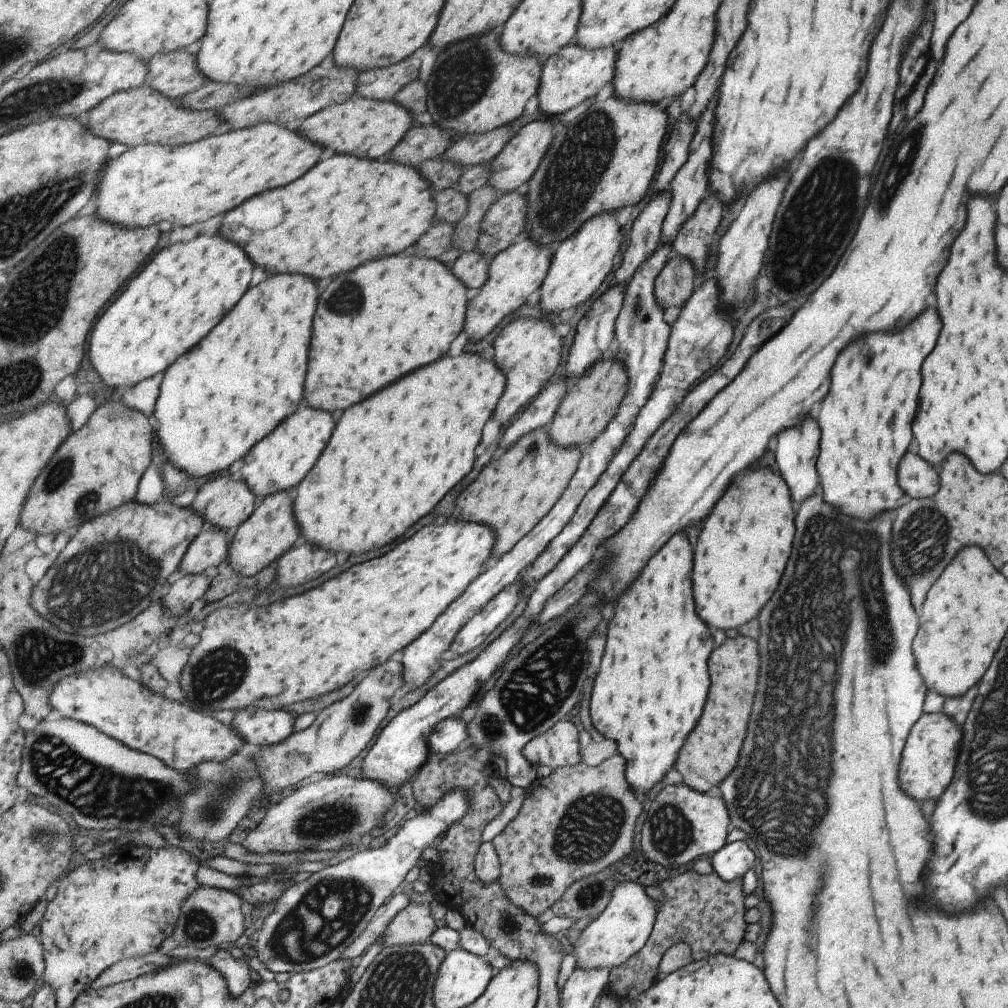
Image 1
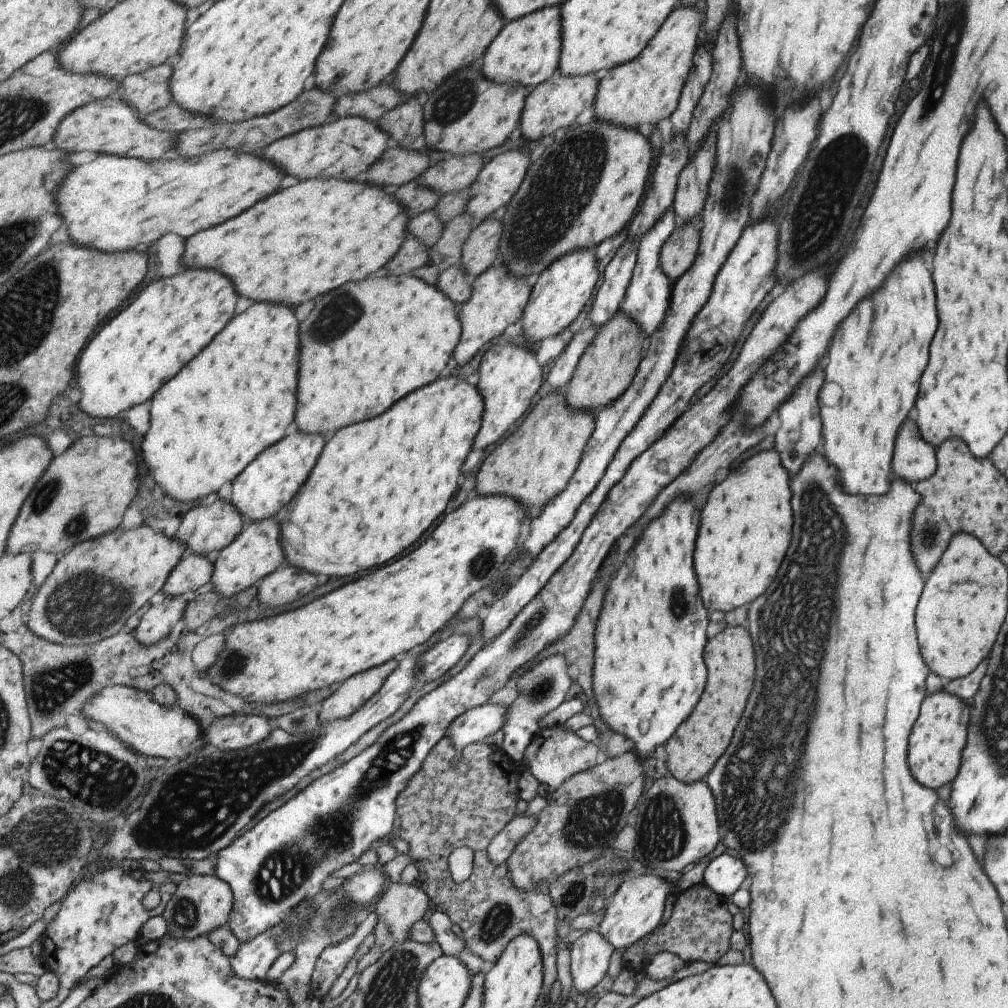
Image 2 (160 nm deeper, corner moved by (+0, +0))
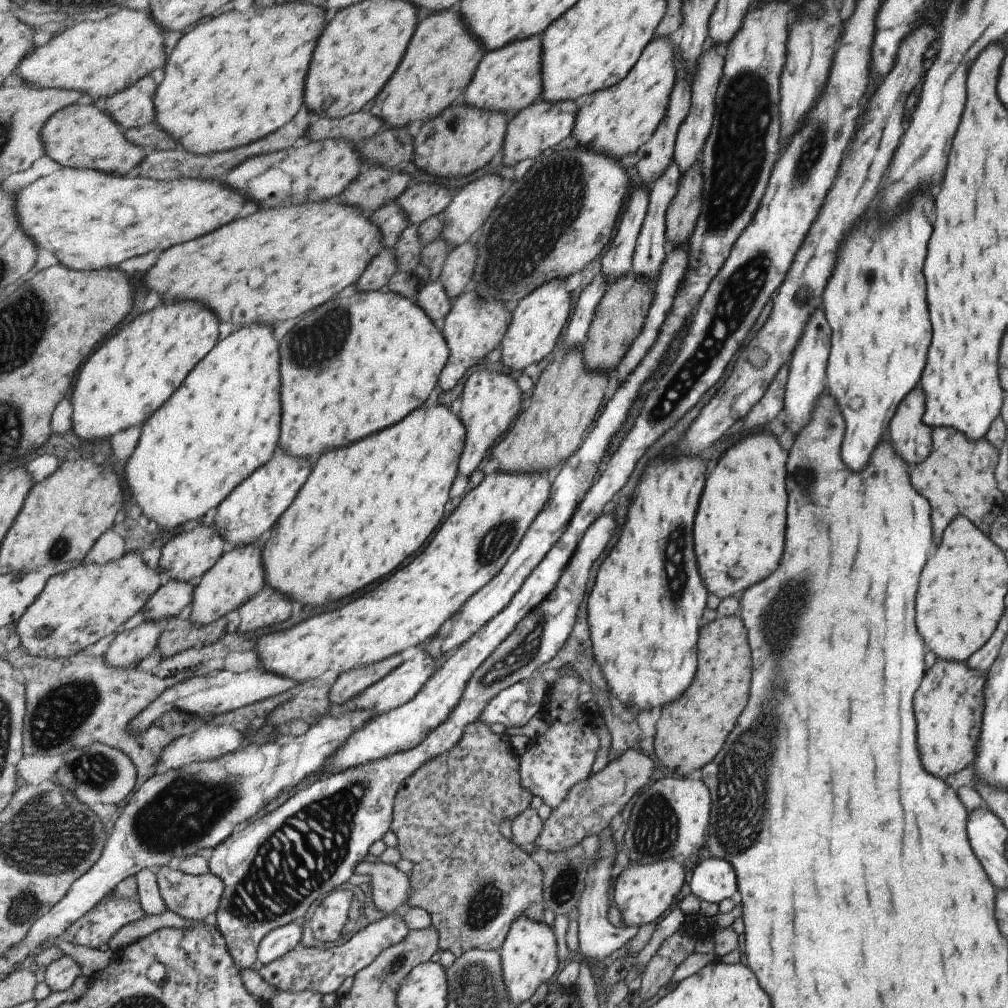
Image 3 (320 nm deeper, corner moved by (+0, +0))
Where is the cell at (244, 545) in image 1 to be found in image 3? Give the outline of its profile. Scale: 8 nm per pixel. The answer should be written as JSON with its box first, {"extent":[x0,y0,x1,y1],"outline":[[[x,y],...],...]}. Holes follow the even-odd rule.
{"extent":[190,542,266,627],"outline":[[[263,542],[246,547],[231,548],[217,565],[205,574],[194,588],[190,621],[202,627],[219,623],[219,618],[239,611],[247,601],[255,598],[266,587],[266,572],[262,561]]]}

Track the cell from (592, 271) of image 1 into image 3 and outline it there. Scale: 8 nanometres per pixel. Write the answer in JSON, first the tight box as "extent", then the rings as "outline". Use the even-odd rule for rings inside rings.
{"extent":[501,280,569,372],"outline":[[[554,280],[546,283],[534,293],[527,295],[511,312],[512,320],[504,336],[501,350],[502,364],[513,372],[525,370],[531,364],[540,364],[549,356],[567,326],[567,306],[569,294],[565,281]]]}

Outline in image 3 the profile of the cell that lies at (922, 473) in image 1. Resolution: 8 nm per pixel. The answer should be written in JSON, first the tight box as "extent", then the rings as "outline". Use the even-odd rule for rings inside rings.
{"extent":[889,386,931,464],"outline":[[[915,386],[913,392],[909,392],[909,396],[905,396],[897,406],[889,422],[889,440],[907,464],[921,462],[923,456],[929,454],[931,430],[921,422],[923,402],[923,392]]]}

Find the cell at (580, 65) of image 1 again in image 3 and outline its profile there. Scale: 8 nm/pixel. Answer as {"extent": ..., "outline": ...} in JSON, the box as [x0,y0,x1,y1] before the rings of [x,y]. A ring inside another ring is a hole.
{"extent":[502,98,578,166],"outline":[[[541,98],[538,102],[523,109],[517,116],[514,116],[511,123],[508,124],[508,131],[502,148],[502,163],[507,166],[514,166],[521,160],[533,159],[535,161],[542,156],[547,148],[553,148],[559,142],[563,142],[573,128],[578,101],[550,103]]]}

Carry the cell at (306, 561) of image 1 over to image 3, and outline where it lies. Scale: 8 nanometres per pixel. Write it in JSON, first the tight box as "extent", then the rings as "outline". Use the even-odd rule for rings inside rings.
{"extent":[238,585,291,634],"outline":[[[267,585],[255,598],[239,608],[238,633],[249,634],[261,628],[277,626],[289,618],[291,610],[281,606],[281,594]]]}

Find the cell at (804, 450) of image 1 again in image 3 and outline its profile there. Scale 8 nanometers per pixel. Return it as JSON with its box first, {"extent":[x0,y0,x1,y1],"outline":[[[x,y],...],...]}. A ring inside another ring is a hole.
{"extent":[783,310,829,432],"outline":[[[813,310],[803,326],[803,332],[797,340],[797,346],[789,360],[789,374],[785,384],[785,398],[783,408],[787,410],[787,428],[791,432],[797,432],[803,422],[809,418],[809,410],[815,404],[815,398],[823,392],[823,376],[825,376],[825,362],[827,362],[827,350],[829,350],[829,324],[821,310]]]}

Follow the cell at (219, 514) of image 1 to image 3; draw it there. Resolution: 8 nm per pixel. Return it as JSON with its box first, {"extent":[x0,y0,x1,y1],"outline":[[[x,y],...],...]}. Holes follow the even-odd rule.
{"extent":[158,524,230,586],"outline":[[[214,524],[189,528],[183,534],[171,539],[162,547],[158,568],[160,572],[167,572],[170,580],[183,581],[197,586],[199,580],[210,572],[219,559],[230,549],[228,542],[219,534]]]}

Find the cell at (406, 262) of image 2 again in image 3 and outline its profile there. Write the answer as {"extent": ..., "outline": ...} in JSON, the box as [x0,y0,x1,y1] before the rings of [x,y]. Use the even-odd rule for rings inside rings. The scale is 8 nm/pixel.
{"extent":[356,249,398,293],"outline":[[[383,249],[373,257],[366,271],[356,282],[356,289],[362,293],[385,290],[389,278],[397,271],[398,262],[394,250]]]}

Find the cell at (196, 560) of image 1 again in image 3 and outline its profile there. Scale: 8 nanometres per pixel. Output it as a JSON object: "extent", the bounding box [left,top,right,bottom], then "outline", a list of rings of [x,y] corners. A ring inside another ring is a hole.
{"extent":[142,580,195,623],"outline":[[[169,580],[142,608],[143,623],[160,623],[179,616],[192,604],[195,585],[183,581]]]}

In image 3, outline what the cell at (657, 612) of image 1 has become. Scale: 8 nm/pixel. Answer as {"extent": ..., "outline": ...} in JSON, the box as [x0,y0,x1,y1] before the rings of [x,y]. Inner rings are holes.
{"extent":[587,454,707,710],"outline":[[[659,454],[653,460],[647,462],[647,466],[641,472],[641,478],[637,480],[637,486],[633,490],[633,496],[629,500],[629,508],[627,508],[627,516],[619,534],[619,540],[613,544],[613,548],[609,548],[609,554],[603,558],[601,568],[596,570],[594,583],[591,592],[587,597],[587,622],[589,623],[589,631],[591,642],[594,644],[594,657],[601,666],[601,672],[605,676],[605,682],[609,686],[609,690],[617,696],[617,700],[625,705],[637,706],[639,710],[647,710],[653,706],[663,706],[671,700],[675,700],[691,682],[693,674],[695,674],[695,662],[697,662],[697,628],[699,628],[699,616],[703,612],[705,600],[707,600],[707,592],[703,588],[703,582],[697,574],[697,566],[695,566],[695,558],[693,558],[693,540],[691,540],[691,524],[693,524],[693,516],[695,516],[695,508],[697,508],[697,500],[703,488],[703,478],[705,478],[705,464],[699,456],[667,456]]]}

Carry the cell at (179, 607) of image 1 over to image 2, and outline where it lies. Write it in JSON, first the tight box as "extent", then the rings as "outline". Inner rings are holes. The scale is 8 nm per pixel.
{"extent":[133,595,191,647],"outline":[[[179,595],[167,596],[160,604],[151,606],[133,629],[136,641],[148,647],[165,639],[183,618],[189,604],[191,604],[190,595]]]}

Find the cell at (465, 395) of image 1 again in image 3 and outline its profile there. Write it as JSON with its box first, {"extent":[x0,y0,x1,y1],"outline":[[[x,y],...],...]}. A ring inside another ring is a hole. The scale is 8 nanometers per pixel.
{"extent":[262,404,466,608],"outline":[[[436,404],[431,410],[427,406],[415,410],[411,418],[405,418],[391,430],[383,430],[383,434],[365,438],[347,450],[327,454],[323,462],[317,462],[295,506],[290,506],[262,544],[266,586],[305,606],[323,608],[365,590],[403,566],[413,552],[431,540],[445,518],[445,506],[459,473],[466,434],[460,416],[453,414],[449,406]]]}

